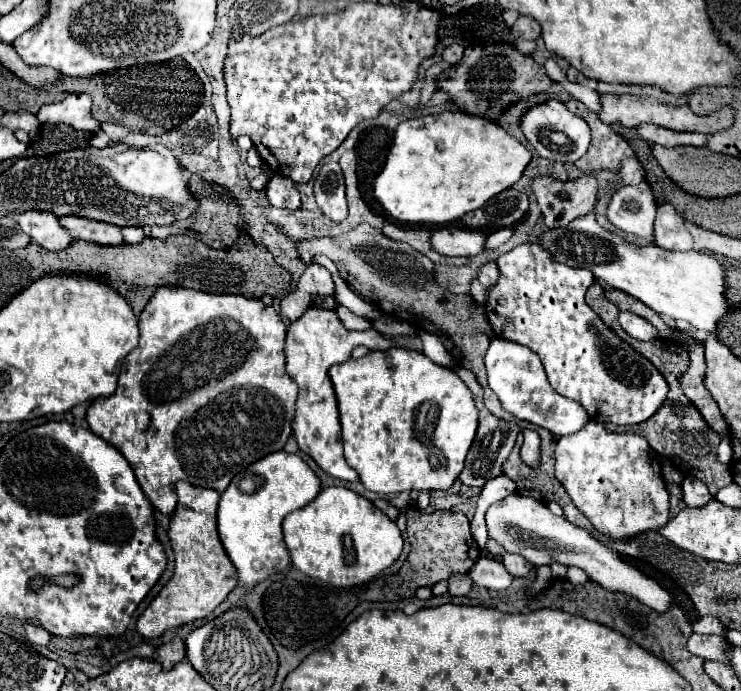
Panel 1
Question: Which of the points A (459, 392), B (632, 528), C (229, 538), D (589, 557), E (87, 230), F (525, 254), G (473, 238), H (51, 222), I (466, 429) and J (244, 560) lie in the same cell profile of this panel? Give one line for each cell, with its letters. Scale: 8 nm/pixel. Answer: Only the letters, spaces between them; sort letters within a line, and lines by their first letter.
A I
B
C J
D
E
F
G
H

